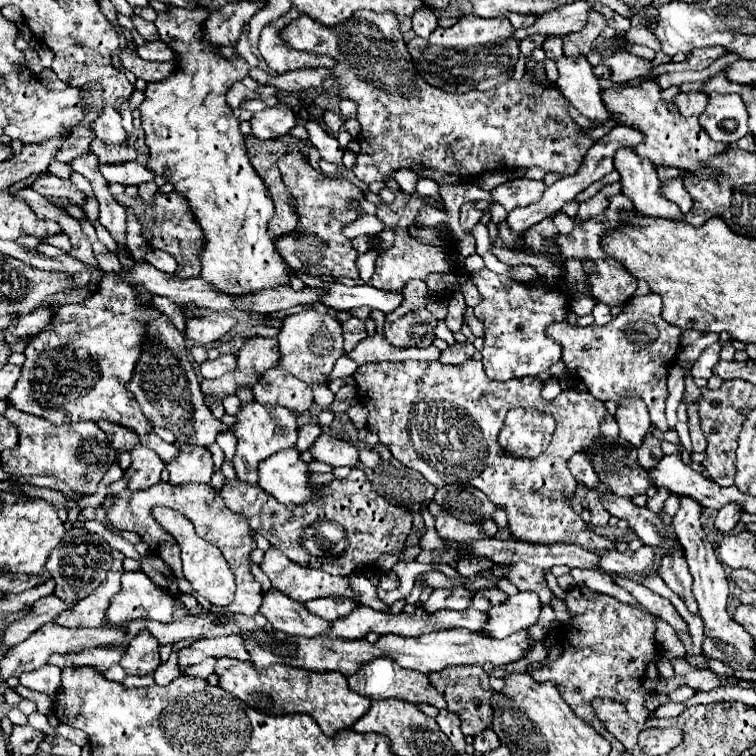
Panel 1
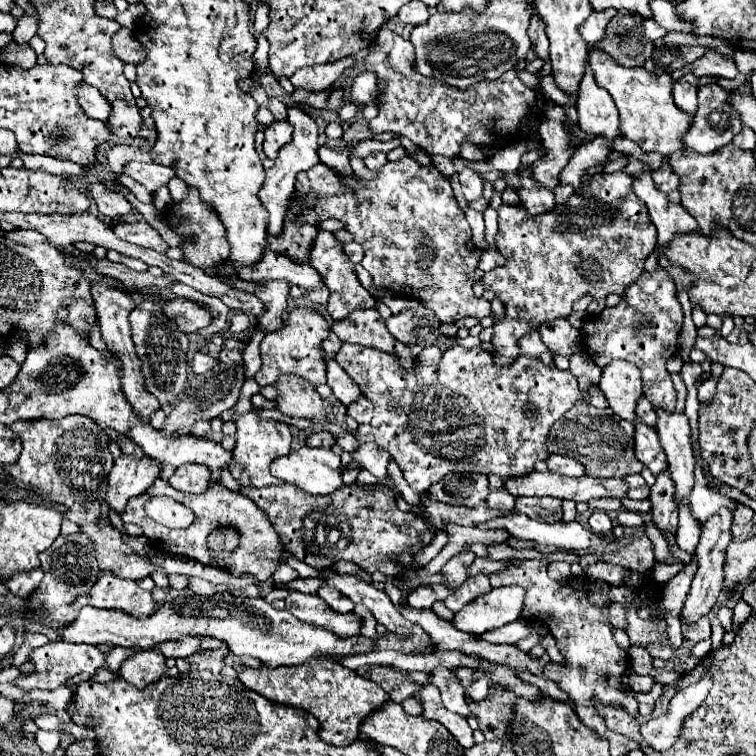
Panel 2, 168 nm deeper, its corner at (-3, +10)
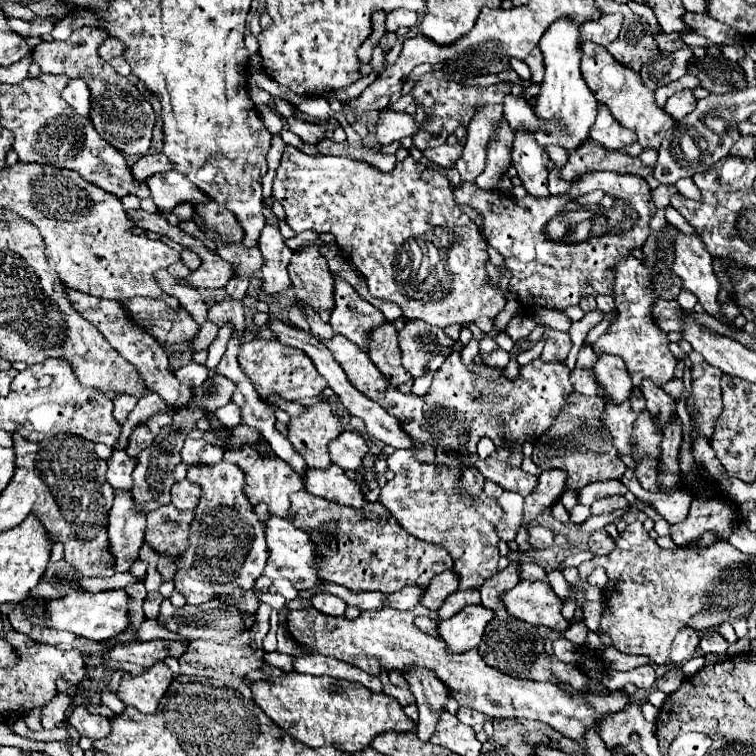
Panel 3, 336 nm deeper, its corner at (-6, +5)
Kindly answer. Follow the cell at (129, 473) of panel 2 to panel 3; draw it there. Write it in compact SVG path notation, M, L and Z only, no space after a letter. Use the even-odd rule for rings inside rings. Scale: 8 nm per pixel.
M118 491L114 505L108 513L108 551L114 557L114 571L130 571L132 563L138 559L138 551L144 545L146 517L140 511L132 511L132 493Z

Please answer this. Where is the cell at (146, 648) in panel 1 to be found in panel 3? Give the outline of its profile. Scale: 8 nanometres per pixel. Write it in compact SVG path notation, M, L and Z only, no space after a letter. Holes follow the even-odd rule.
M156 663L138 677L122 675L118 699L142 713L156 713L158 703L172 683L172 671L166 663Z

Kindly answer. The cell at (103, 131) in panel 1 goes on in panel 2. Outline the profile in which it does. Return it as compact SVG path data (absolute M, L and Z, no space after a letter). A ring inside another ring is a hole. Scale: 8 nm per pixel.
M81 84L79 102L81 102L81 108L85 110L85 114L89 118L95 118L95 120L101 120L101 122L107 122L109 120L109 114L113 112L113 108L99 94L99 90L93 88L93 86L89 86L89 84Z

